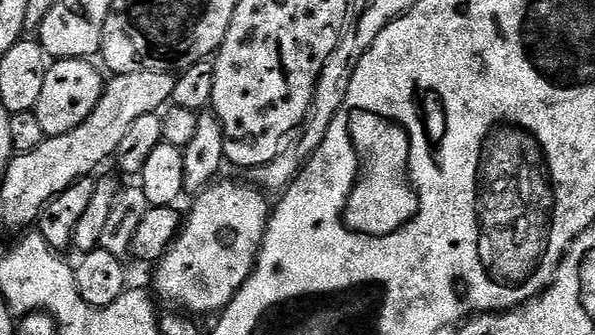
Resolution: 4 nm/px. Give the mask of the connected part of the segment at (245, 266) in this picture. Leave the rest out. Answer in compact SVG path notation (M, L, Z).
M214 181L192 199L193 207L190 208L189 215L187 213L184 215L183 225L177 238L170 244L161 260L156 263L151 285L153 290L157 289L157 294L163 301L173 305L170 307L188 312L193 316L213 313L216 315L231 304L231 300L241 291L243 284L251 276L269 223L271 202L265 199L268 197L256 185L244 186L241 182L221 181Z

